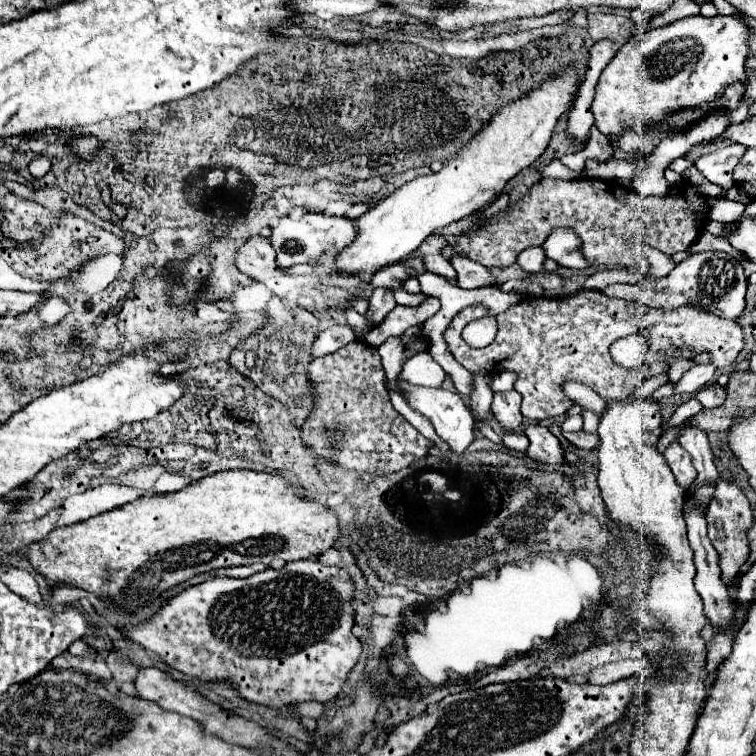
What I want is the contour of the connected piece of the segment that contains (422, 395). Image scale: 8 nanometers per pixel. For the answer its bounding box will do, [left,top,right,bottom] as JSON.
[398,378,474,454]

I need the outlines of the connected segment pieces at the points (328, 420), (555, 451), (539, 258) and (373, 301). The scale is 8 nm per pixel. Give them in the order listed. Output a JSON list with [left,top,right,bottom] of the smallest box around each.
[[302,340,432,474],[524,424,564,464],[516,246,546,274],[366,288,396,326]]

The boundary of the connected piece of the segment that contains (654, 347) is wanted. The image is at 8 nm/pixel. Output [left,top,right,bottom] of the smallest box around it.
[444,290,744,420]

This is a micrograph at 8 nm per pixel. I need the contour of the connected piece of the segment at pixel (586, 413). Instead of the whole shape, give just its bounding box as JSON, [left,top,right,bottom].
[582,407,600,433]

